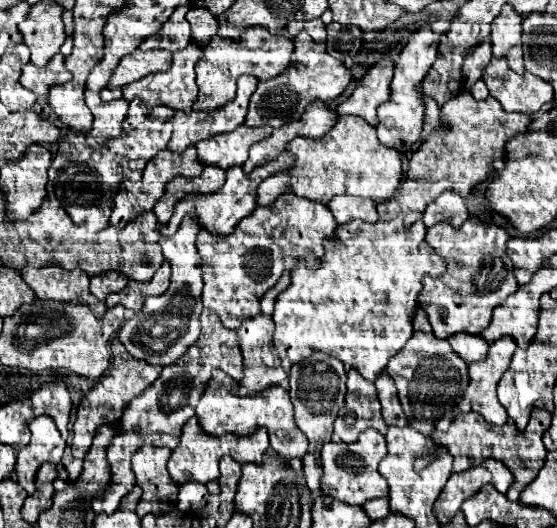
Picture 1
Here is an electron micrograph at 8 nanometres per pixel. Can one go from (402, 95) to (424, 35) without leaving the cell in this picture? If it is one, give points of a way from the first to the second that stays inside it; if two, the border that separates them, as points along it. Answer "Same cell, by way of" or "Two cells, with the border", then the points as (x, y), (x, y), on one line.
Same cell, by way of (412, 58)

